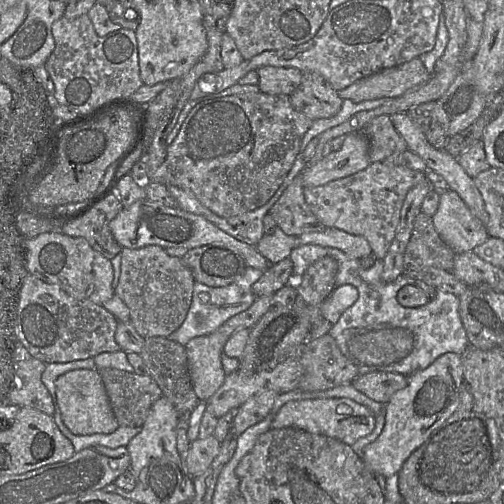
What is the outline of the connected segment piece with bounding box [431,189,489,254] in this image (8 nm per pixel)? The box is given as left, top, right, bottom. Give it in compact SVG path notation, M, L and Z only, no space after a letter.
M450 189L439 193L438 208L431 219L440 238L455 254L470 252L489 238L484 224Z

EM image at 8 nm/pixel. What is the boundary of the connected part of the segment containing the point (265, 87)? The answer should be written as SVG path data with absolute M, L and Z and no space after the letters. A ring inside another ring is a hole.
M263 66L256 70L259 75L258 87L267 94L292 94L300 85L302 72L294 67Z

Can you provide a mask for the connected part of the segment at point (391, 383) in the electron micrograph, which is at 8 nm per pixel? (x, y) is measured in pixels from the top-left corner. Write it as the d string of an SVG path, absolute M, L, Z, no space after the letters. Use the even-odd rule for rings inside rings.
M375 371L358 375L351 384L370 399L387 404L394 393L406 387L408 376L399 373Z

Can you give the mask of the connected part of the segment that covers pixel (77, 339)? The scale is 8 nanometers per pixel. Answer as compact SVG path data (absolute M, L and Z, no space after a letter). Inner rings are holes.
M27 274L19 292L16 319L17 341L32 357L44 362L68 362L94 357L102 352L116 352L120 346L115 340L118 320L102 305L88 300L77 300L67 294L58 285L50 284Z

